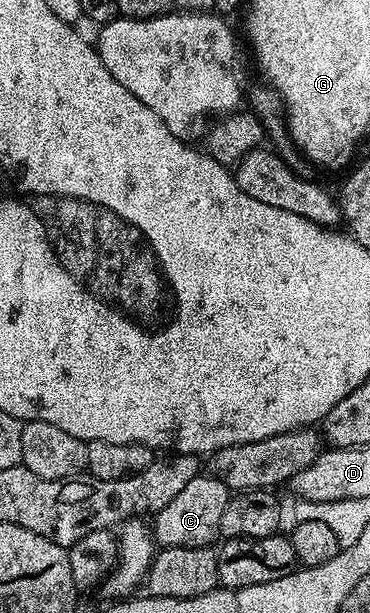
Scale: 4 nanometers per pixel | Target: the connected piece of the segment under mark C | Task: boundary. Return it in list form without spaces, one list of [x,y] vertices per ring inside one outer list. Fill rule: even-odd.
[[[202,473],[189,482],[178,495],[161,511],[156,512],[151,523],[151,534],[162,548],[166,547],[209,547],[213,538],[218,538],[221,518],[227,513],[231,492],[212,474]]]

